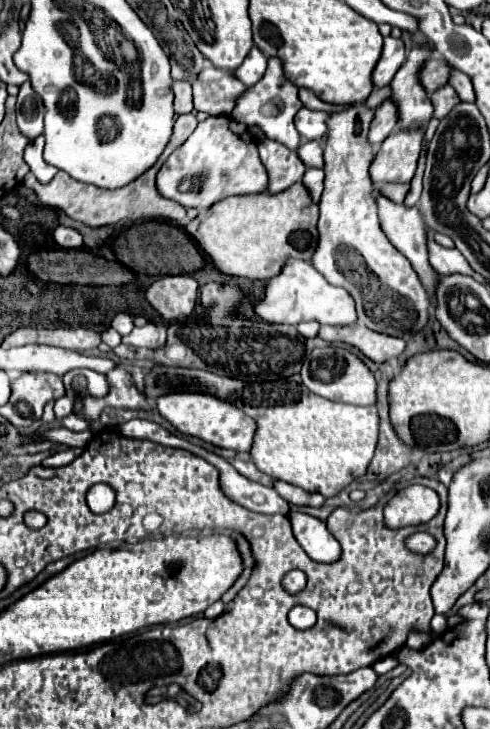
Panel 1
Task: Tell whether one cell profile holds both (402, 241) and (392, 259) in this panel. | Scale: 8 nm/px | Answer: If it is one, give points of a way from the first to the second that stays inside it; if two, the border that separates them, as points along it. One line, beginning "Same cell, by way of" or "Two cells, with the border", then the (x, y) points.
Two cells, with the border (376, 200), (381, 229), (385, 232), (390, 244), (393, 244), (393, 247), (409, 260), (415, 273), (419, 276), (423, 287), (426, 289), (429, 300)

